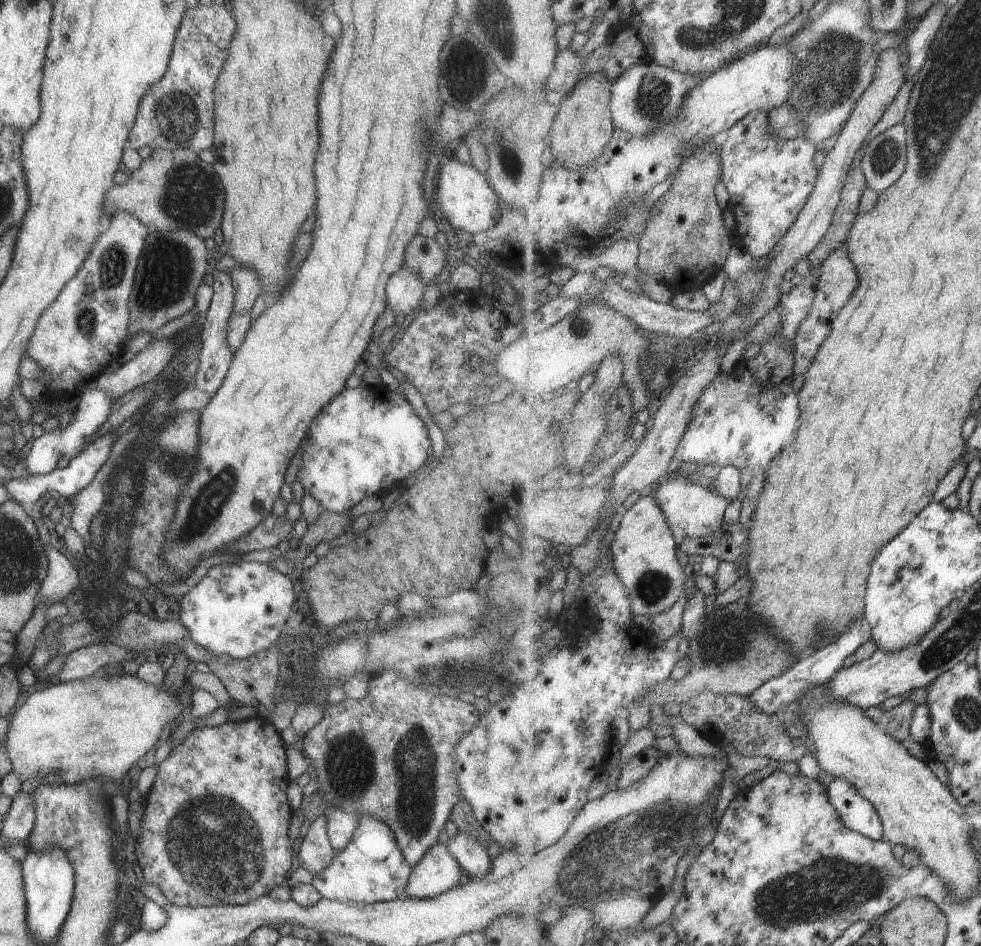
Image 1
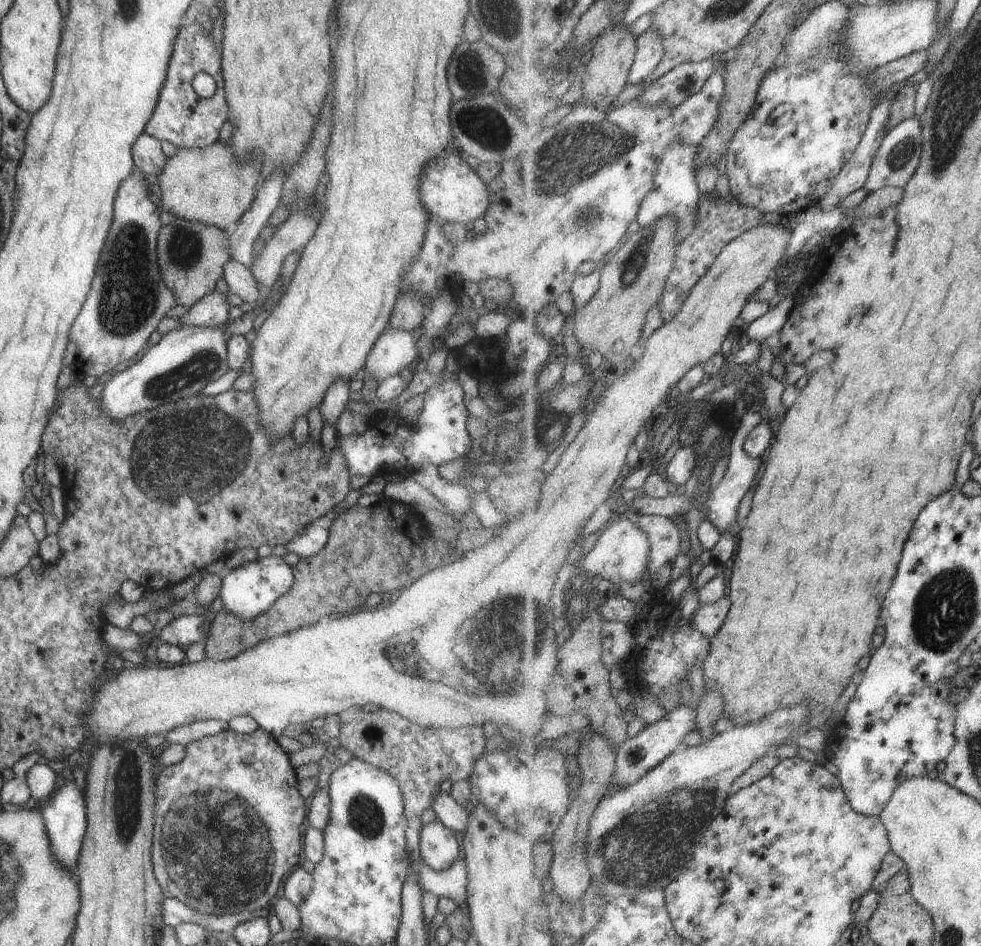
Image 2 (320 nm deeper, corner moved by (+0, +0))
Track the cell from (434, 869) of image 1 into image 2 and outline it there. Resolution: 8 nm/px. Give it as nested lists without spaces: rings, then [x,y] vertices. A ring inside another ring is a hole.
[[[441,822],[426,823],[420,828],[418,836],[420,860],[433,870],[445,870],[457,857],[458,842],[455,833]]]

